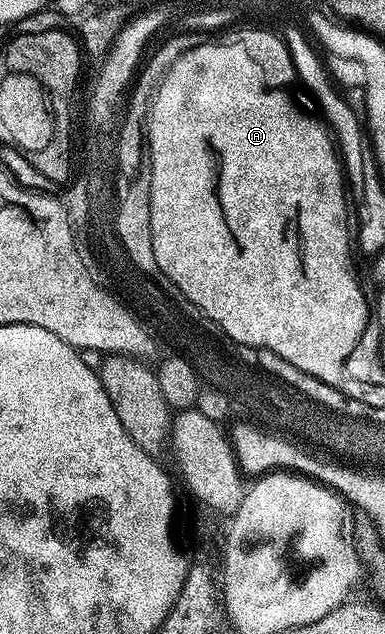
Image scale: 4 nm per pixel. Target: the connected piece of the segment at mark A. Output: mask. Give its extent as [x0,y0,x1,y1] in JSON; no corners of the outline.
[145,43,369,383]

